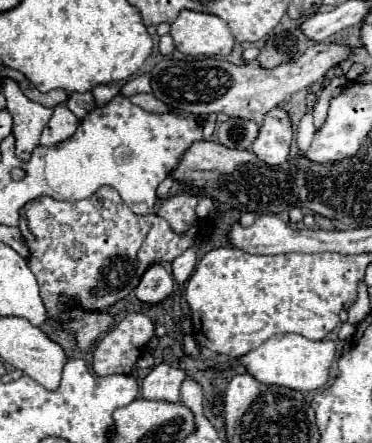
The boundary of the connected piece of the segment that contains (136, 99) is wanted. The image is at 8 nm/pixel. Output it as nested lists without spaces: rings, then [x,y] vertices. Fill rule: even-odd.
[[[135,94],[135,96],[131,96],[129,98],[135,106],[139,106],[139,108],[143,108],[143,110],[147,110],[147,112],[167,112],[169,108],[161,102],[161,100],[157,100],[153,94]]]

